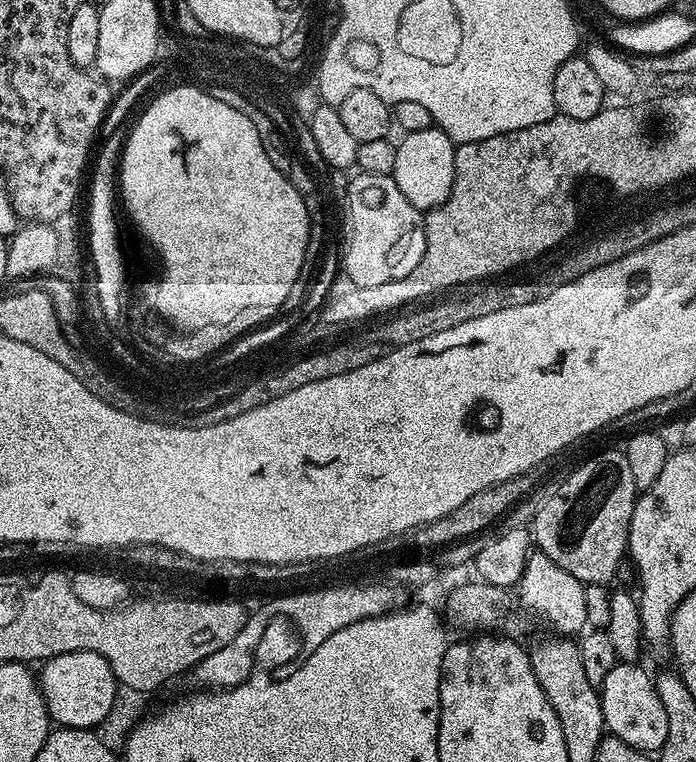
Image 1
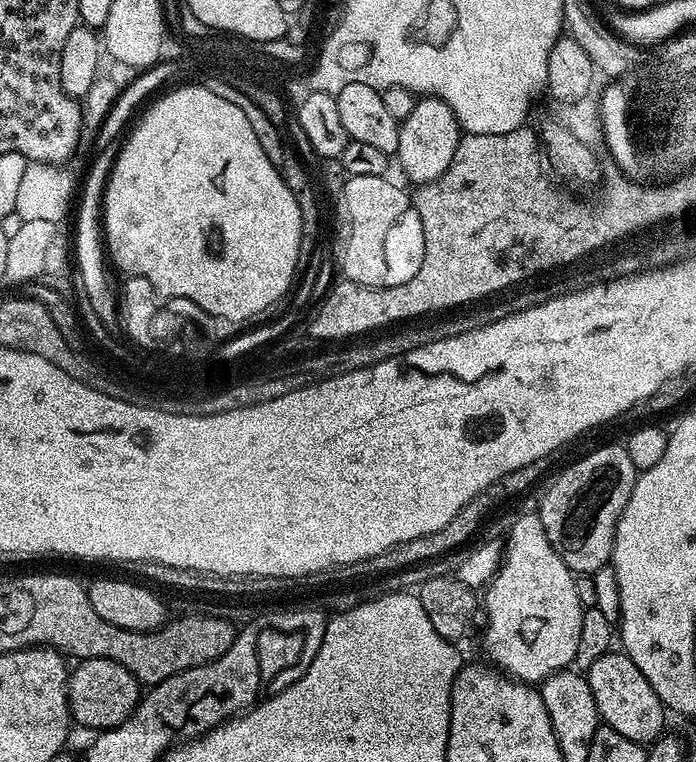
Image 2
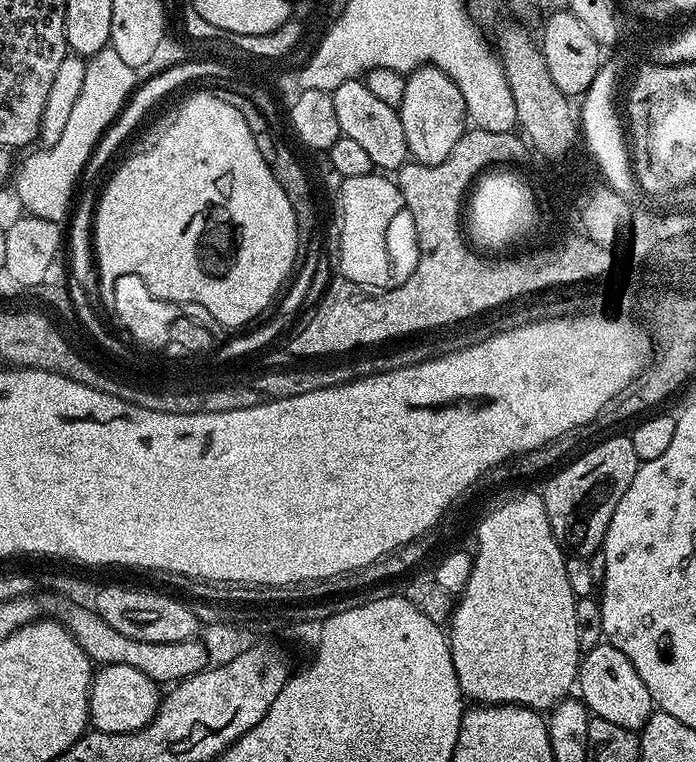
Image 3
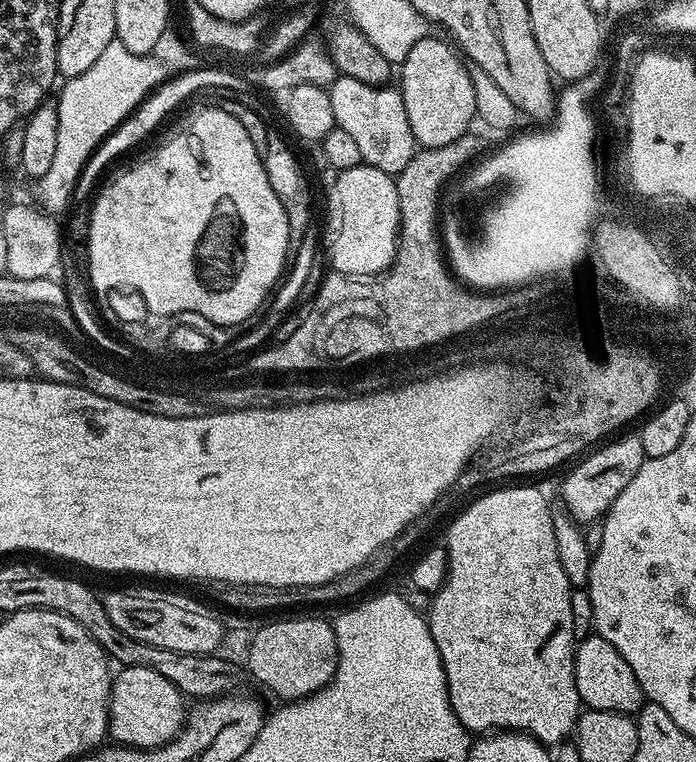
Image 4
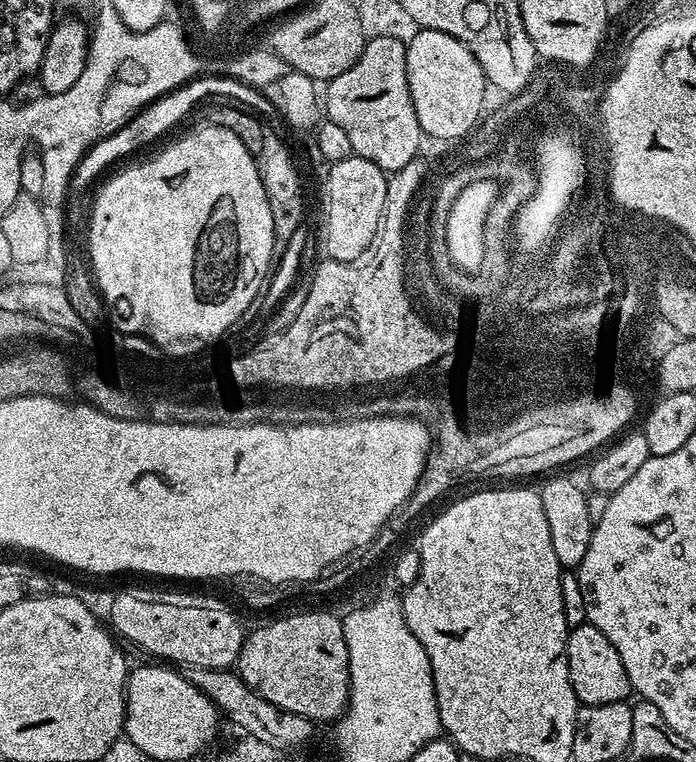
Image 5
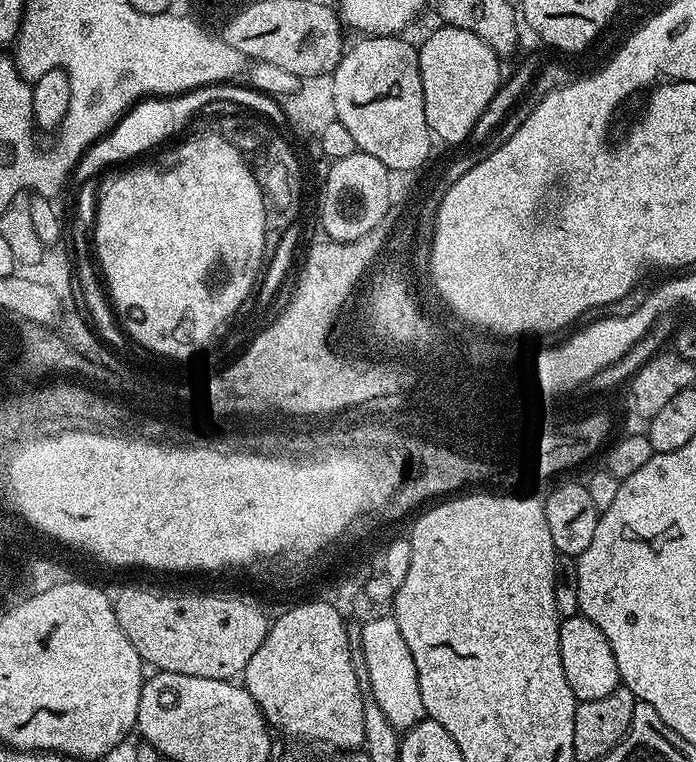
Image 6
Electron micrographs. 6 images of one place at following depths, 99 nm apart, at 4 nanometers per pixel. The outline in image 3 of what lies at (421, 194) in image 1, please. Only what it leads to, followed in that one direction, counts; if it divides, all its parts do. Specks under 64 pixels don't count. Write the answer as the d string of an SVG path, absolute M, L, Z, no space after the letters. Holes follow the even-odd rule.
M431 66L407 73L406 94L399 106L402 130L406 134L408 155L418 164L437 164L454 150L454 142L466 130L468 111L462 90L445 72Z

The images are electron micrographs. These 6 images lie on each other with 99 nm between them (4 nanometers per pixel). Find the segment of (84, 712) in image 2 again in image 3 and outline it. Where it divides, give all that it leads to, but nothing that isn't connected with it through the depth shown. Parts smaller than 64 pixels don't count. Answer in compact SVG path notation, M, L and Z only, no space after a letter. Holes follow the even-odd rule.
M121 664L103 665L92 677L92 693L88 696L91 727L106 734L140 732L160 709L161 699L161 689L153 680L146 678L142 670Z

